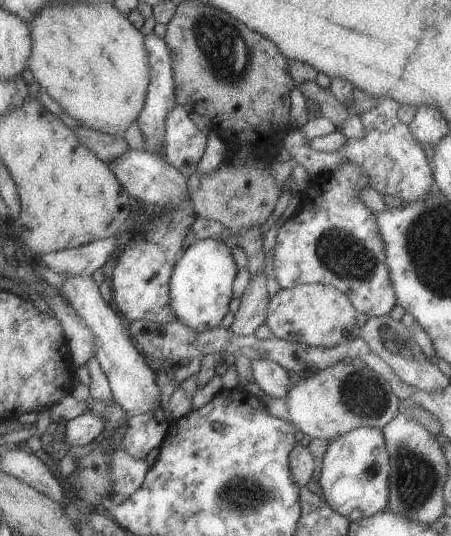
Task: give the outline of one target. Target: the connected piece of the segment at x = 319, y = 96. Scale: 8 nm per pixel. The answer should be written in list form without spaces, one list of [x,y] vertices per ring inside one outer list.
[[[312,81],[312,83],[300,83],[300,85],[296,85],[296,87],[300,89],[300,93],[302,93],[306,99],[312,99],[312,101],[318,103],[322,117],[328,117],[328,119],[336,125],[336,129],[340,129],[340,123],[350,115],[350,109],[348,109],[346,105],[342,105],[342,103],[334,97],[334,93],[332,93],[330,89],[320,87],[316,81]]]

